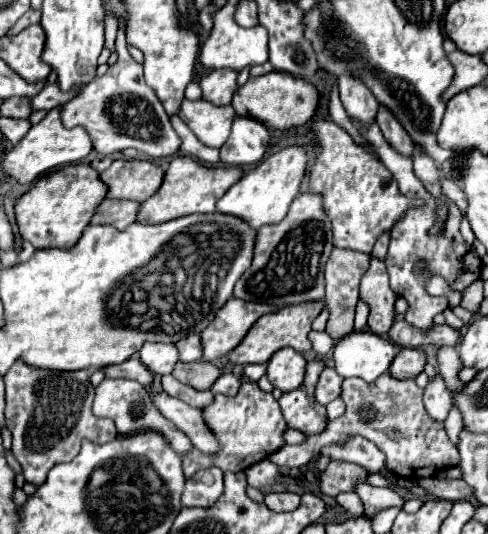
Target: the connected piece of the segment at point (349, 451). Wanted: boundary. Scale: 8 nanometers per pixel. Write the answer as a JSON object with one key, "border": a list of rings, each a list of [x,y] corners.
{"border":[[[356,436],[350,438],[344,446],[326,446],[322,448],[322,454],[328,458],[338,458],[338,460],[348,460],[354,464],[360,464],[364,468],[370,468],[370,472],[382,472],[388,470],[386,466],[386,456],[378,450],[376,444],[370,440]]]}

